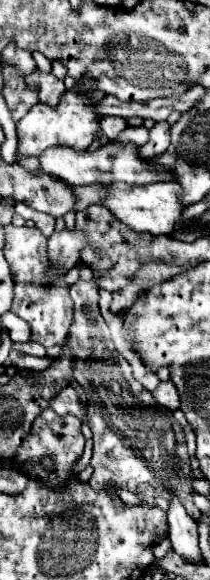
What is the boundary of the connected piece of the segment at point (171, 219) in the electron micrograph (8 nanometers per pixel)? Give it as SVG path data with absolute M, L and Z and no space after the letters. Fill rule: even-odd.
M154 182L146 186L128 186L128 184L110 184L108 196L102 200L102 204L126 226L140 230L140 232L150 232L150 234L166 234L170 236L176 230L176 224L182 222L182 210L186 204L180 204L180 186L178 182Z

